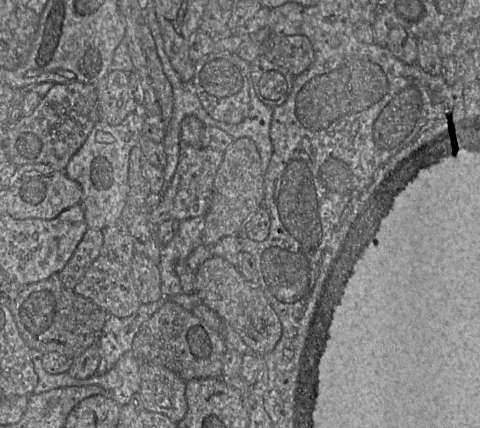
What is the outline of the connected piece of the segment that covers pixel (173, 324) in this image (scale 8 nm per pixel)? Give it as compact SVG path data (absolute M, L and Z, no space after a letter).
M170 301L142 324L132 344L133 355L140 363L165 366L186 382L221 377L226 350L221 334L192 311Z

